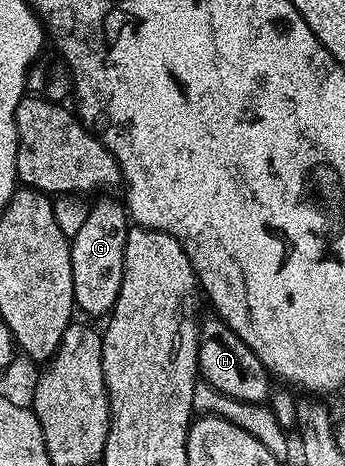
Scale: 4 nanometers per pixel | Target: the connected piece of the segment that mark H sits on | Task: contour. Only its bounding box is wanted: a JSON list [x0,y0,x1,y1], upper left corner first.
[197,317,271,404]

